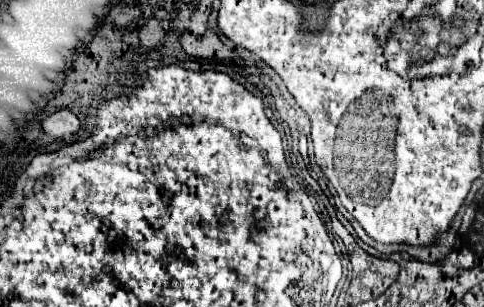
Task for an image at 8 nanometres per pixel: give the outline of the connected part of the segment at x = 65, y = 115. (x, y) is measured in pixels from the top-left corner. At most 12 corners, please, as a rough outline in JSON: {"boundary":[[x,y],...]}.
{"boundary":[[59,109],[41,121],[53,137],[73,135],[79,119]]}

